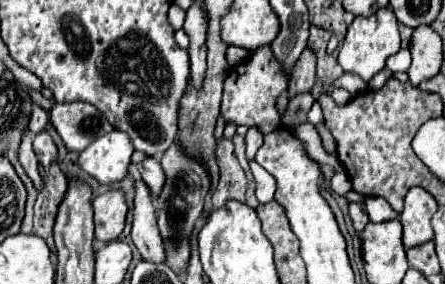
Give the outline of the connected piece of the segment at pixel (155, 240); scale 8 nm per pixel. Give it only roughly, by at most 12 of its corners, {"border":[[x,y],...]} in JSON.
{"border":[[136,180],[132,242],[146,262],[166,262],[148,186]]}

